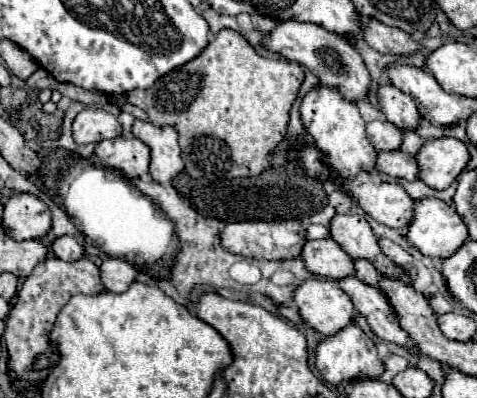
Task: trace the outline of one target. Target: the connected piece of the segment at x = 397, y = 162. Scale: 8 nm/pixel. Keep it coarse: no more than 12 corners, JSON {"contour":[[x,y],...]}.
{"contour":[[377,151],[379,173],[417,179],[413,155],[403,151]]}

